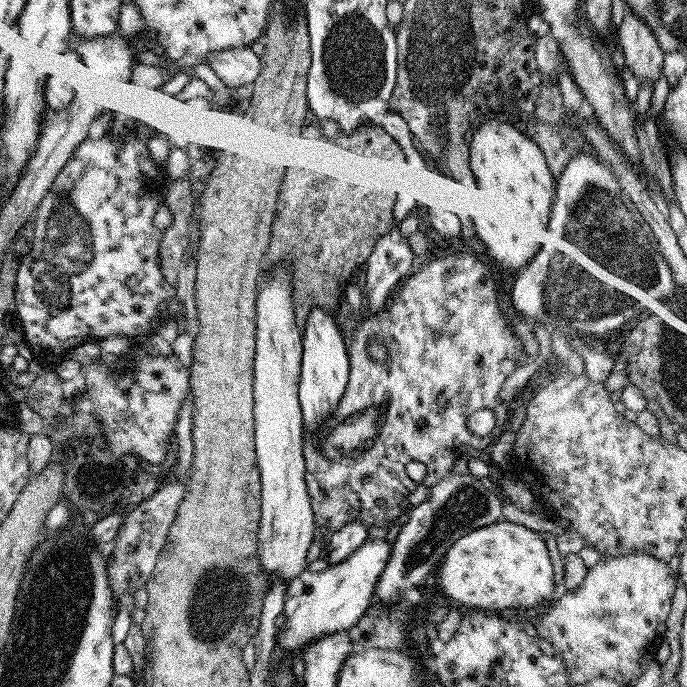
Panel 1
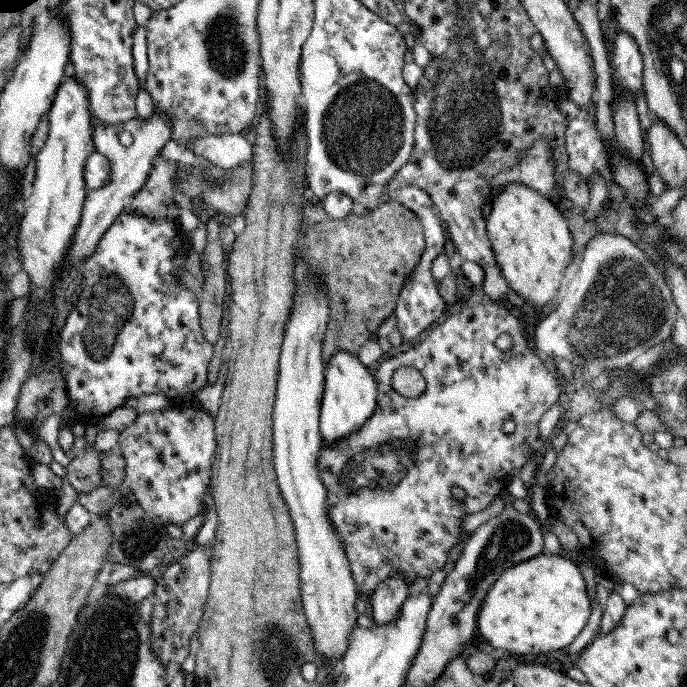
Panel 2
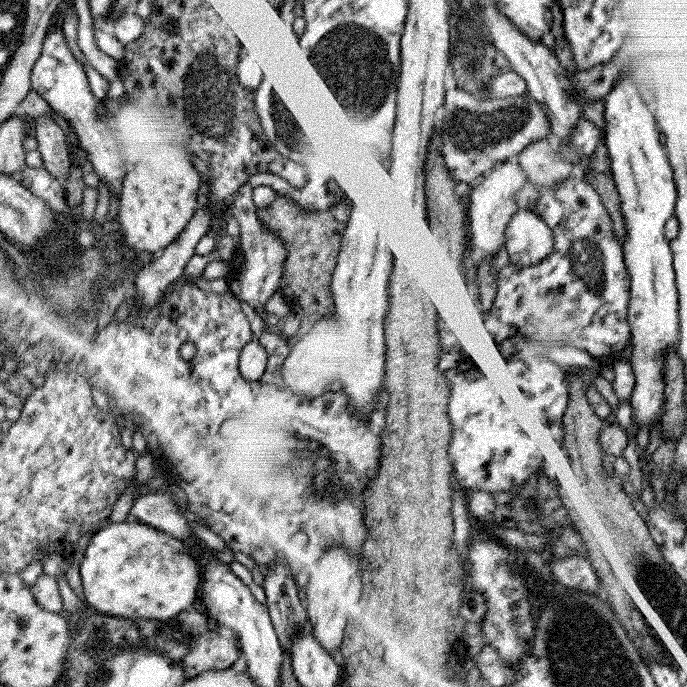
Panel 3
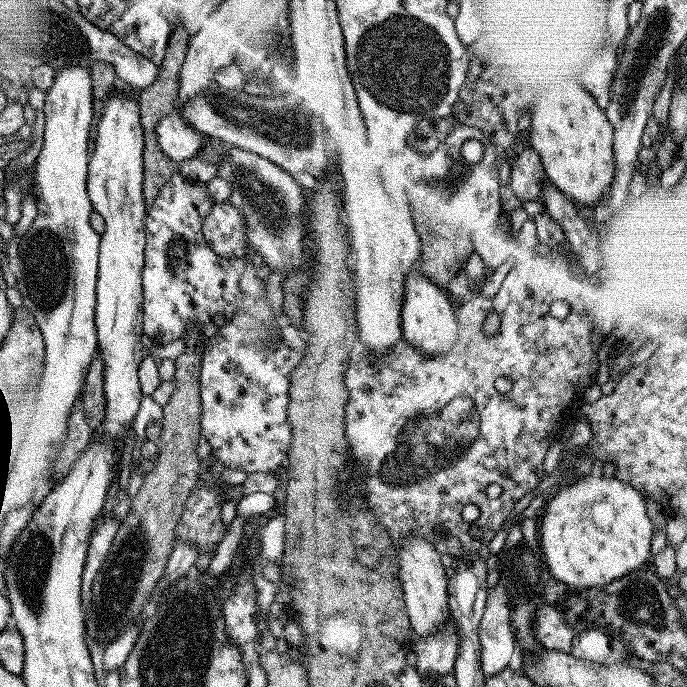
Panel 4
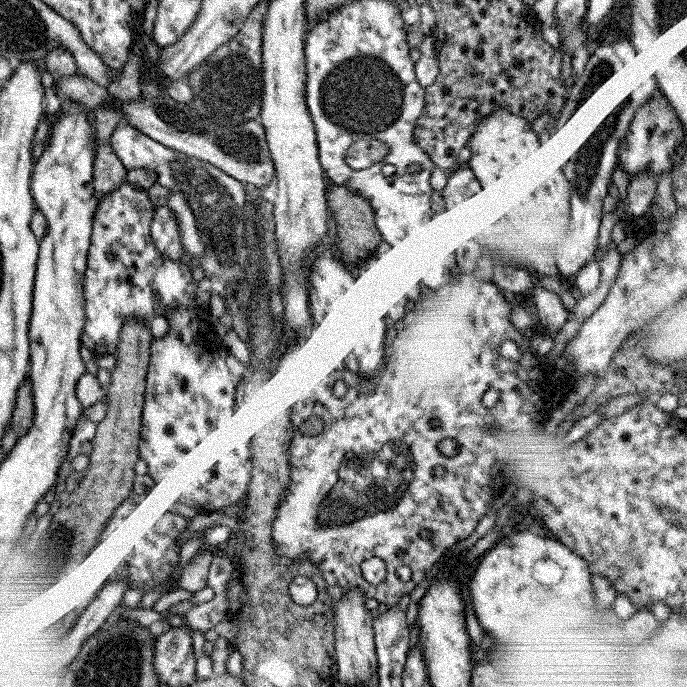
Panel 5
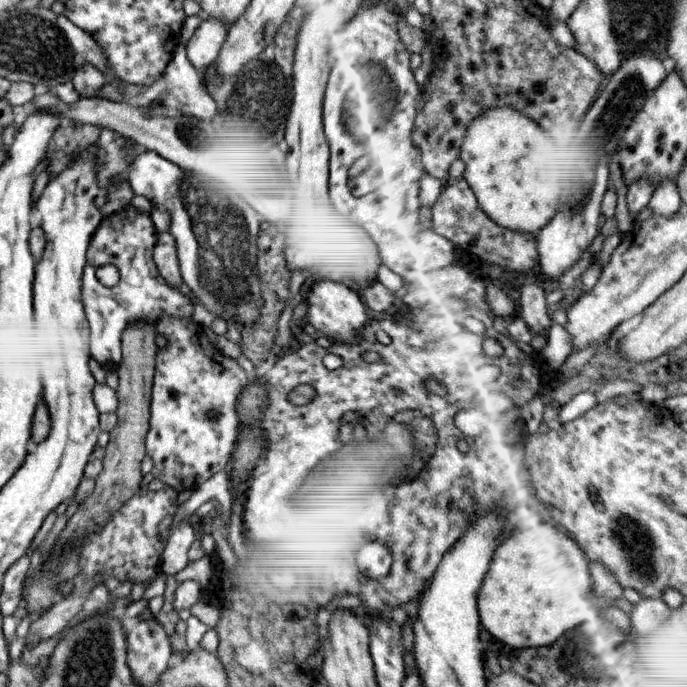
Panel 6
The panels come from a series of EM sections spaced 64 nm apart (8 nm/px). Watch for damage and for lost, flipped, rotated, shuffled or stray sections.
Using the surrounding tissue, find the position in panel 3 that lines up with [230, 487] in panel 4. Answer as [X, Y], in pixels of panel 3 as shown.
[517, 510]

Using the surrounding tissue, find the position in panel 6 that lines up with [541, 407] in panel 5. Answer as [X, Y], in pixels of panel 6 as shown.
[532, 383]

